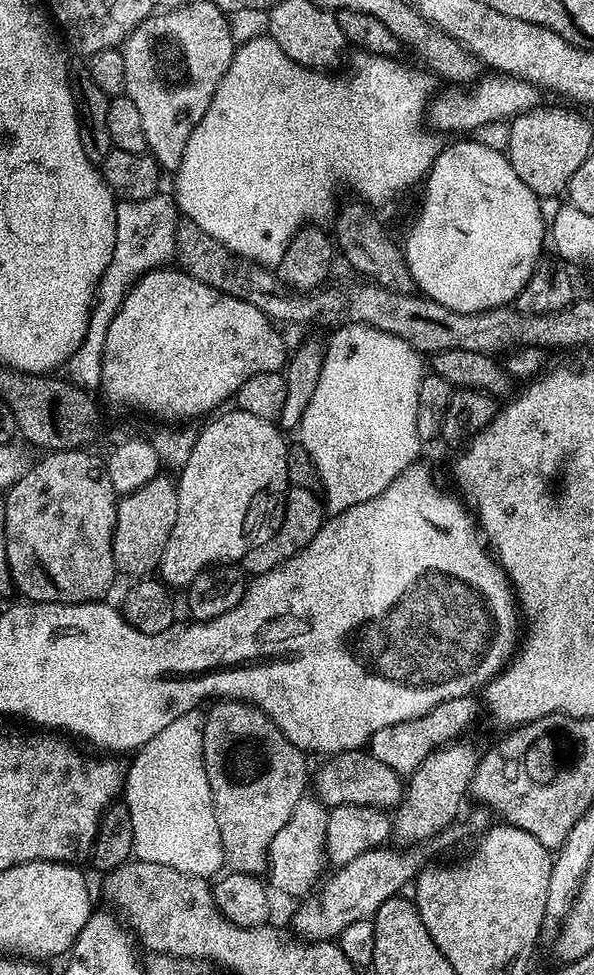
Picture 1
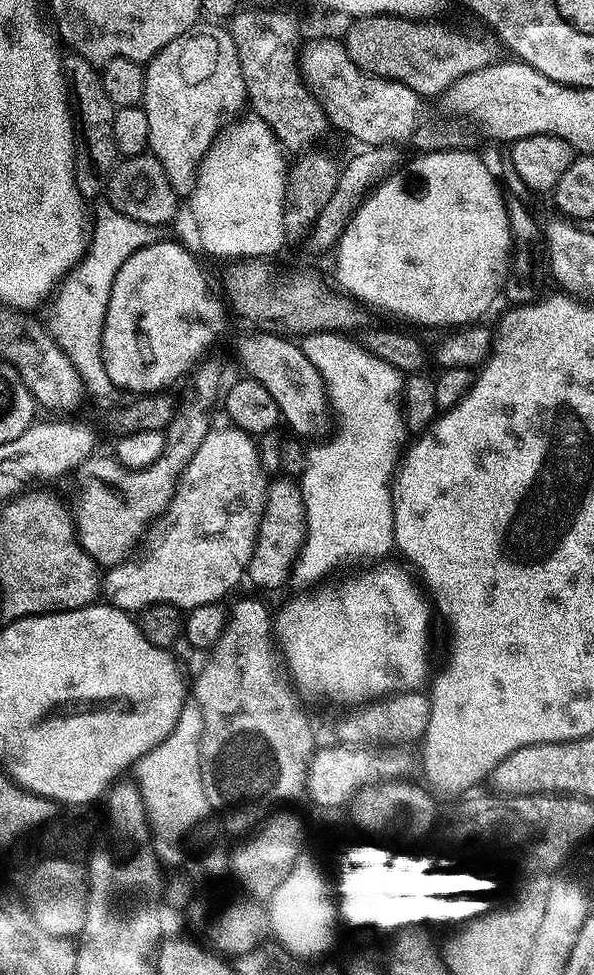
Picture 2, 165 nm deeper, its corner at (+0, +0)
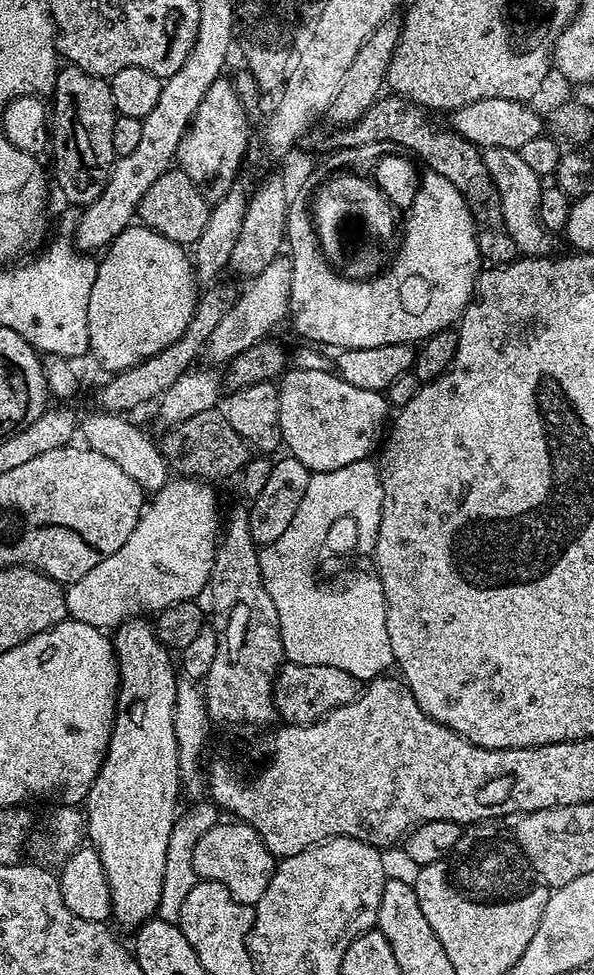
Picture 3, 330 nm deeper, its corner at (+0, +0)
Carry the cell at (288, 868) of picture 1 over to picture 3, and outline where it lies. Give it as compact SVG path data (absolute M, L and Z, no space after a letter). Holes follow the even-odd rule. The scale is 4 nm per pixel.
M218 823L202 834L201 841L194 848L194 870L199 879L218 882L226 886L226 890L230 890L238 902L255 906L262 894L266 894L266 886L270 886L278 860L249 824L231 823Z

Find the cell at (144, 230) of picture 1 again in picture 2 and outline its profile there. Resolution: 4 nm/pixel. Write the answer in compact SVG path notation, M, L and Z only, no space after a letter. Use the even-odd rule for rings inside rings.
M100 203L90 212L90 239L84 257L60 281L54 295L47 301L48 313L42 316L56 344L59 340L102 340L110 290L114 278L118 278L118 270L122 270L122 262L147 244L157 243L162 236L159 227L126 218L126 214L114 210L112 204Z

